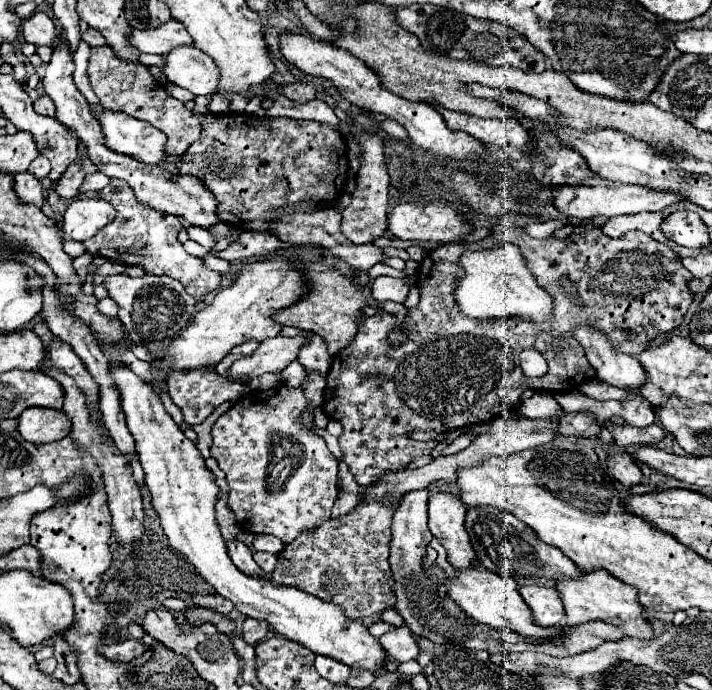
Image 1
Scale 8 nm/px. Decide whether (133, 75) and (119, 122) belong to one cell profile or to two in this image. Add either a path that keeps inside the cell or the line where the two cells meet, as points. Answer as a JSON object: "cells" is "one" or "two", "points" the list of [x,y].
{"cells":"two","points":[[100,107],[125,112],[127,115],[146,121],[164,132],[167,138],[165,155]]}

